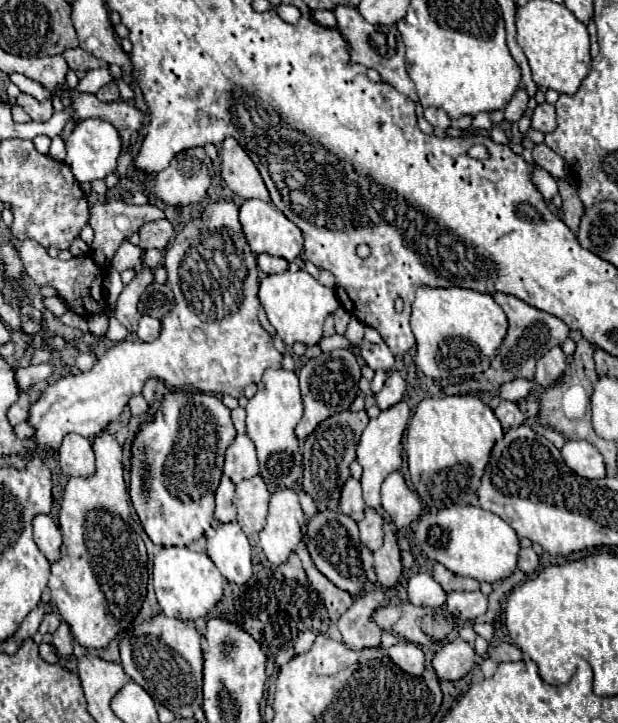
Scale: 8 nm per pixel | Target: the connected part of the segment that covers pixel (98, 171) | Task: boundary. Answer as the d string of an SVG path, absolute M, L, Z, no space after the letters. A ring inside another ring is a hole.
M84 119L74 127L70 137L66 139L68 157L64 163L72 167L72 173L78 183L92 183L96 179L106 179L106 175L116 171L116 159L120 153L120 135L116 127L102 119Z

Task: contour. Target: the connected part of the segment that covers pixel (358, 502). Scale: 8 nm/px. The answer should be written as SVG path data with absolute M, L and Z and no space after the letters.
M350 477L340 495L340 511L358 523L364 519L364 509L366 509L366 505L362 499L362 487L356 479Z

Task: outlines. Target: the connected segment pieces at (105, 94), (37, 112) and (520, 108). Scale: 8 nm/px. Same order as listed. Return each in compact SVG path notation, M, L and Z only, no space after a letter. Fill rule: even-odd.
M116 83L104 85L104 87L96 93L96 99L98 99L98 101L118 101L118 99L120 99L118 85L116 85Z
M20 93L17 97L16 104L20 105L30 115L32 121L48 121L52 117L52 113L54 113L50 99L44 101L44 103L40 103L34 97Z
M520 87L520 89L514 93L512 101L510 101L510 103L506 105L506 109L504 109L506 121L510 121L510 123L518 121L518 119L524 115L524 111L526 111L526 105L528 105L528 95L526 95L526 91Z

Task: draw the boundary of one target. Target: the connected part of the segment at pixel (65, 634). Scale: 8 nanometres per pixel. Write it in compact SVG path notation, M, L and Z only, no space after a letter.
M62 621L58 631L54 633L54 641L52 647L56 649L58 657L70 657L72 655L72 635L70 635L70 627Z

